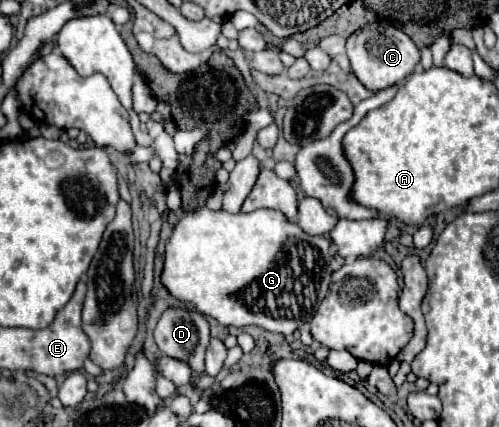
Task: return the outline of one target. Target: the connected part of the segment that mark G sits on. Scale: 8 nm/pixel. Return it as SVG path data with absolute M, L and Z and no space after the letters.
M207 207L193 213L185 213L173 227L173 235L165 245L165 269L161 275L163 285L173 297L195 303L197 311L217 319L221 325L245 327L259 325L273 333L291 335L301 323L307 323L325 299L331 279L331 241L323 235L311 237L301 231L297 223L291 223L273 209L257 209L253 213L227 213L209 211Z

